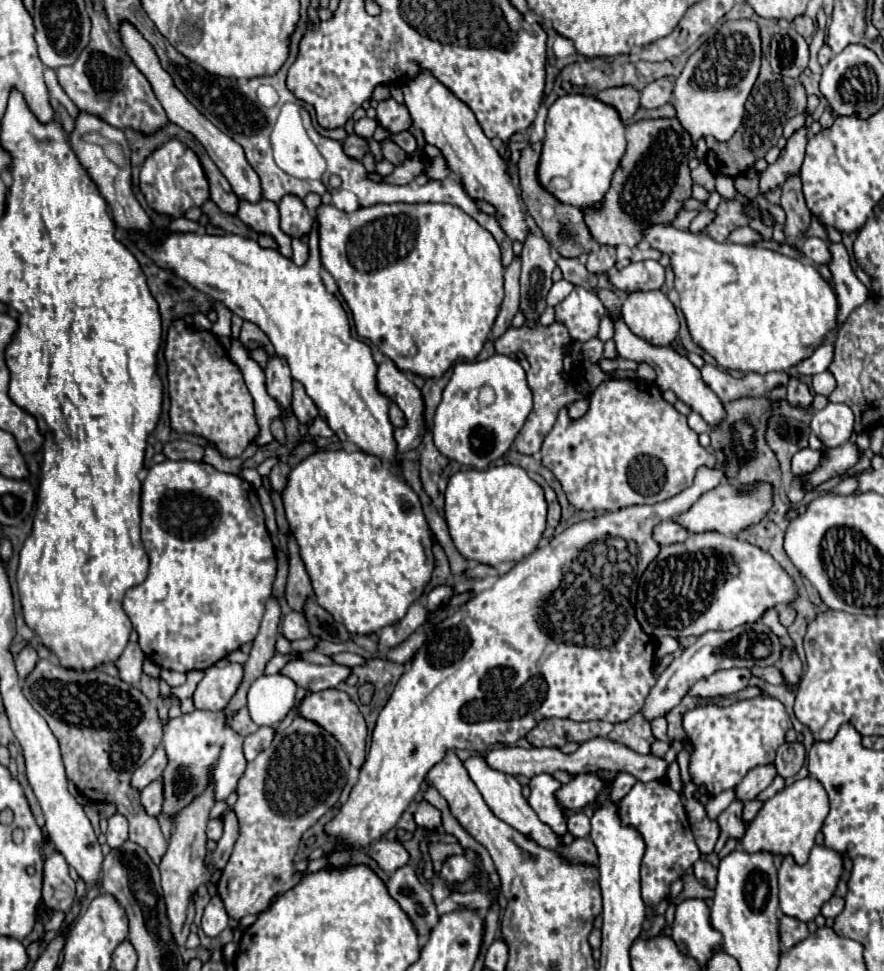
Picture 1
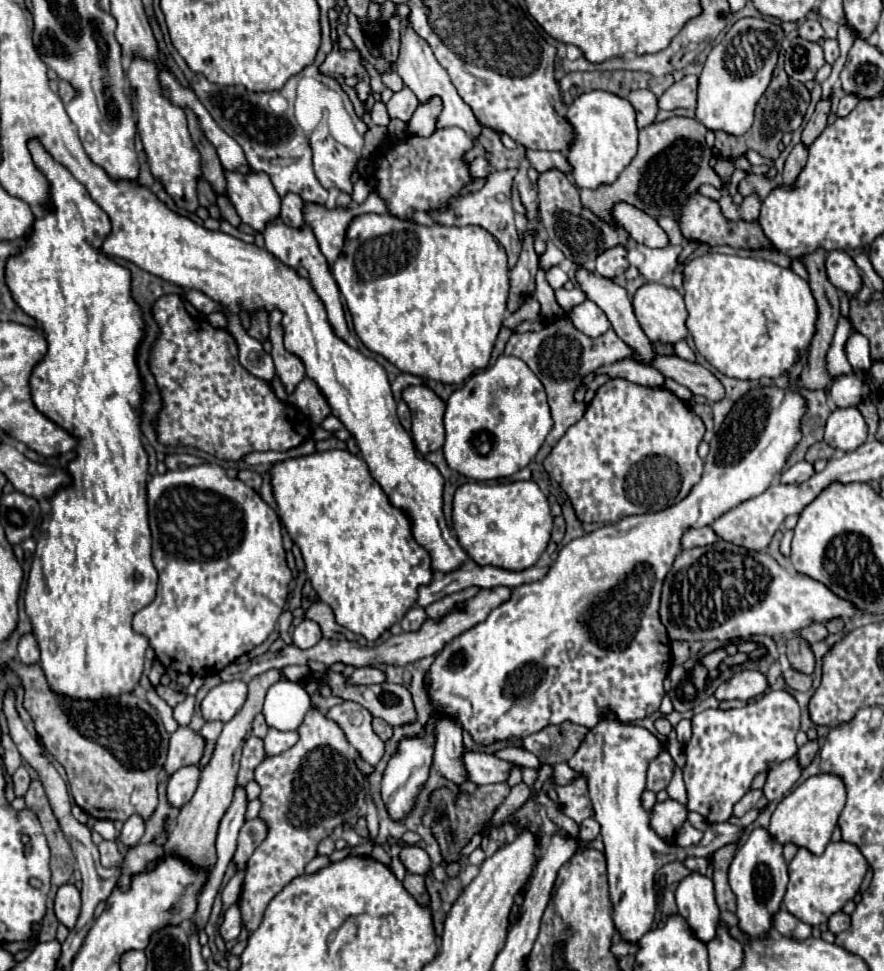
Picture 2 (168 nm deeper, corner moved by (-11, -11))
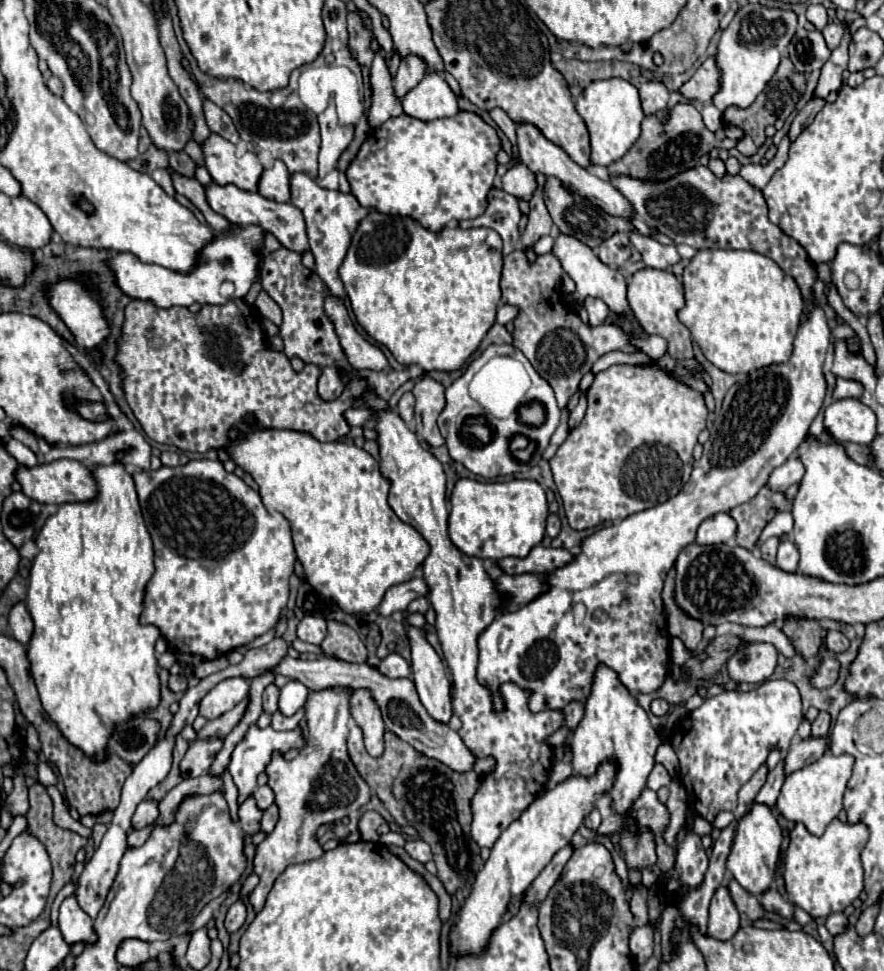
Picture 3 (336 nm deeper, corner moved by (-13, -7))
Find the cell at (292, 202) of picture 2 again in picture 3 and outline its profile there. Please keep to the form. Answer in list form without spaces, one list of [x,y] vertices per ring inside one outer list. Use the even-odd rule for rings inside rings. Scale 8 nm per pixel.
[[[275,162],[271,168],[265,170],[259,182],[259,194],[273,202],[291,202],[289,172],[285,170],[283,162]]]

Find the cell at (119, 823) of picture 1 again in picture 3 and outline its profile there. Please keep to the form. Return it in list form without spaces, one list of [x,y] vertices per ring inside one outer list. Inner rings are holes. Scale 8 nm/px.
[[[143,800],[143,802],[137,806],[135,814],[133,814],[133,828],[135,828],[135,830],[141,830],[141,828],[153,824],[155,818],[157,818],[157,814],[159,814],[159,812],[157,812],[157,802]]]

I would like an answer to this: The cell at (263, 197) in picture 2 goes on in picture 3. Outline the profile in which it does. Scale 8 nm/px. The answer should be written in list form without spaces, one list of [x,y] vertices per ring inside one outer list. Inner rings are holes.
[[[211,134],[201,146],[207,162],[207,170],[211,178],[219,186],[233,184],[247,192],[257,192],[263,164],[253,152],[245,152],[243,156],[235,154],[235,144],[223,140],[217,134]]]

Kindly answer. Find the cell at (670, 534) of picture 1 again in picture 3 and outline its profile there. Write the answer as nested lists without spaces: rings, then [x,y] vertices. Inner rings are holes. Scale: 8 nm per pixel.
[[[715,514],[713,518],[707,518],[699,530],[697,530],[697,544],[721,544],[721,542],[729,542],[731,538],[735,538],[737,532],[737,524],[733,522],[733,518],[729,514]]]

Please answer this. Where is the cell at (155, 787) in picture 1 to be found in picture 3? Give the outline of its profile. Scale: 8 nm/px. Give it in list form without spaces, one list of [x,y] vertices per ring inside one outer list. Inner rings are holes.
[[[211,738],[211,740],[197,740],[189,746],[187,754],[183,756],[181,764],[179,764],[179,772],[181,778],[197,778],[203,776],[211,762],[215,760],[219,748],[223,744],[223,738]]]

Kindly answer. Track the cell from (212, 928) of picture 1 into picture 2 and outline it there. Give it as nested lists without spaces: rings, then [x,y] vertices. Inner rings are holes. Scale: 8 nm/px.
[[[233,904],[233,906],[225,912],[225,920],[223,920],[219,932],[221,932],[221,938],[223,938],[225,942],[235,940],[235,938],[239,936],[239,932],[241,932],[241,912],[239,912],[239,906],[237,906],[237,904]]]

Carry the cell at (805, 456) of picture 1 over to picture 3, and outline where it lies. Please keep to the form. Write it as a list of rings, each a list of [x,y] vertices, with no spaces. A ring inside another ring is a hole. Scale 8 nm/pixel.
[[[791,456],[785,464],[781,464],[779,468],[775,468],[775,470],[771,472],[767,486],[769,486],[771,490],[785,492],[789,486],[801,482],[803,476],[805,476],[805,466],[803,466],[803,462],[801,462],[797,456]]]

